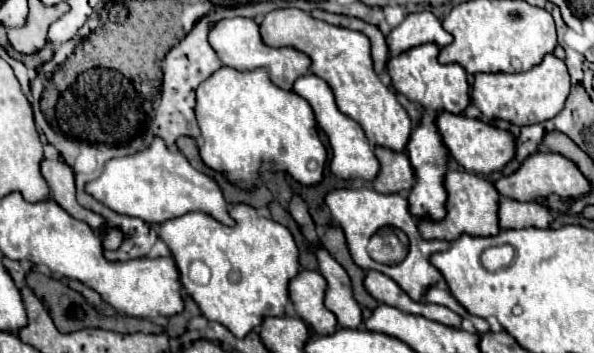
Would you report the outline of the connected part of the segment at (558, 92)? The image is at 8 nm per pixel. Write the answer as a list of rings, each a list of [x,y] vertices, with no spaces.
[[[554,54],[544,56],[540,64],[528,72],[506,74],[506,72],[488,72],[476,74],[472,84],[472,104],[482,112],[484,118],[506,120],[516,126],[530,126],[554,118],[562,112],[566,98],[570,94],[570,76],[566,64]]]

